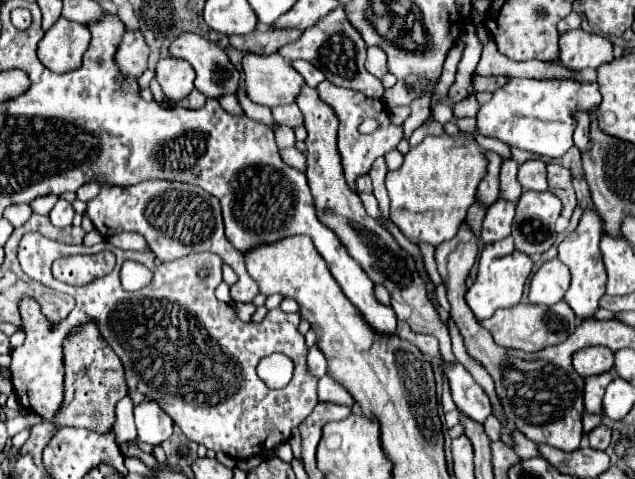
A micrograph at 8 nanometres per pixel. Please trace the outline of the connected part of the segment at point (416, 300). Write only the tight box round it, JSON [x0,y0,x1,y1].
[295,85,455,361]

